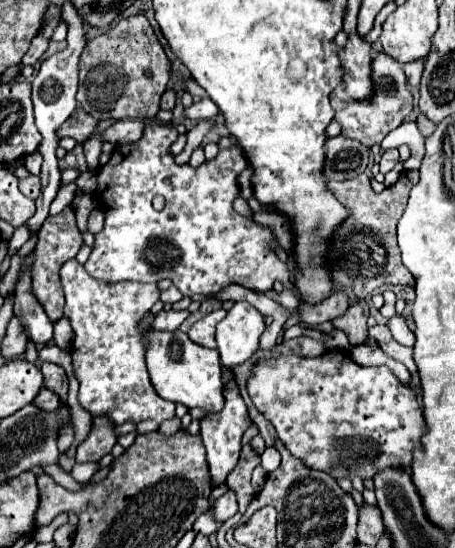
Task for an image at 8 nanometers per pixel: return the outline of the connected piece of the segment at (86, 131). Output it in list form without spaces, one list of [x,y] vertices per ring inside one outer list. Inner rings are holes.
[[[77,108],[75,114],[60,126],[57,136],[59,140],[63,137],[71,137],[75,138],[79,144],[85,144],[93,136],[97,126],[99,126],[97,118],[89,116],[85,110]]]

